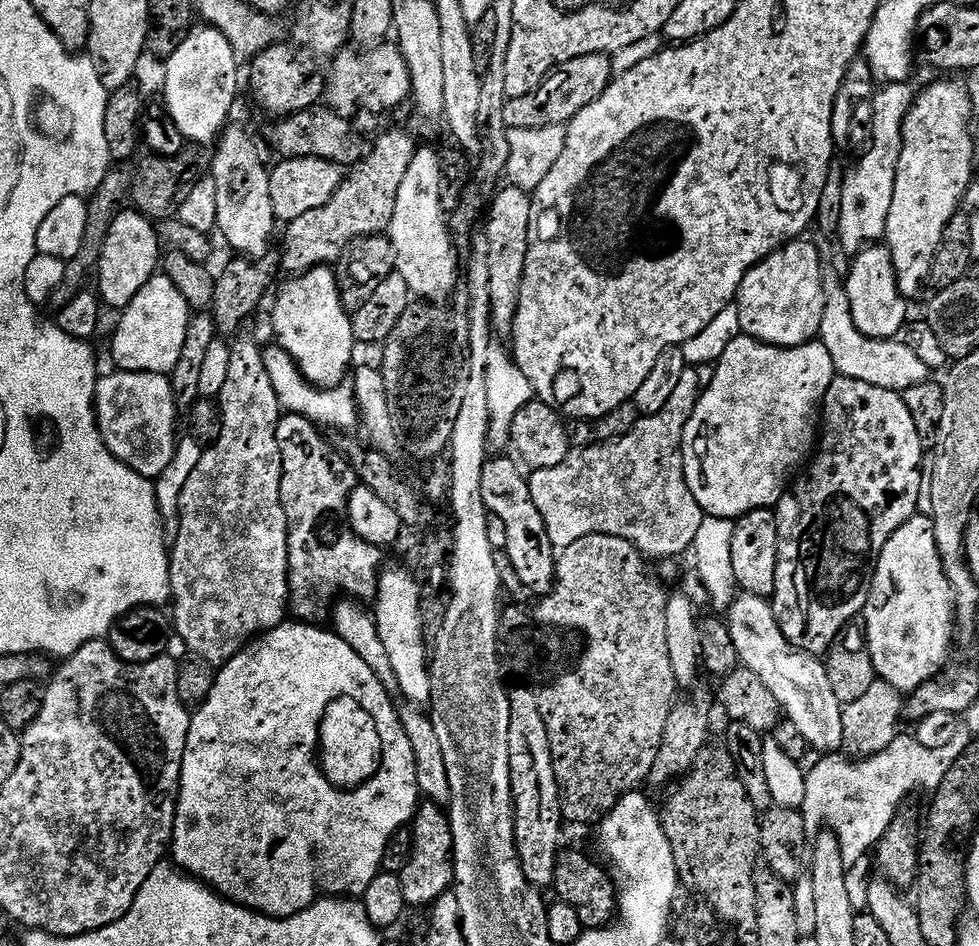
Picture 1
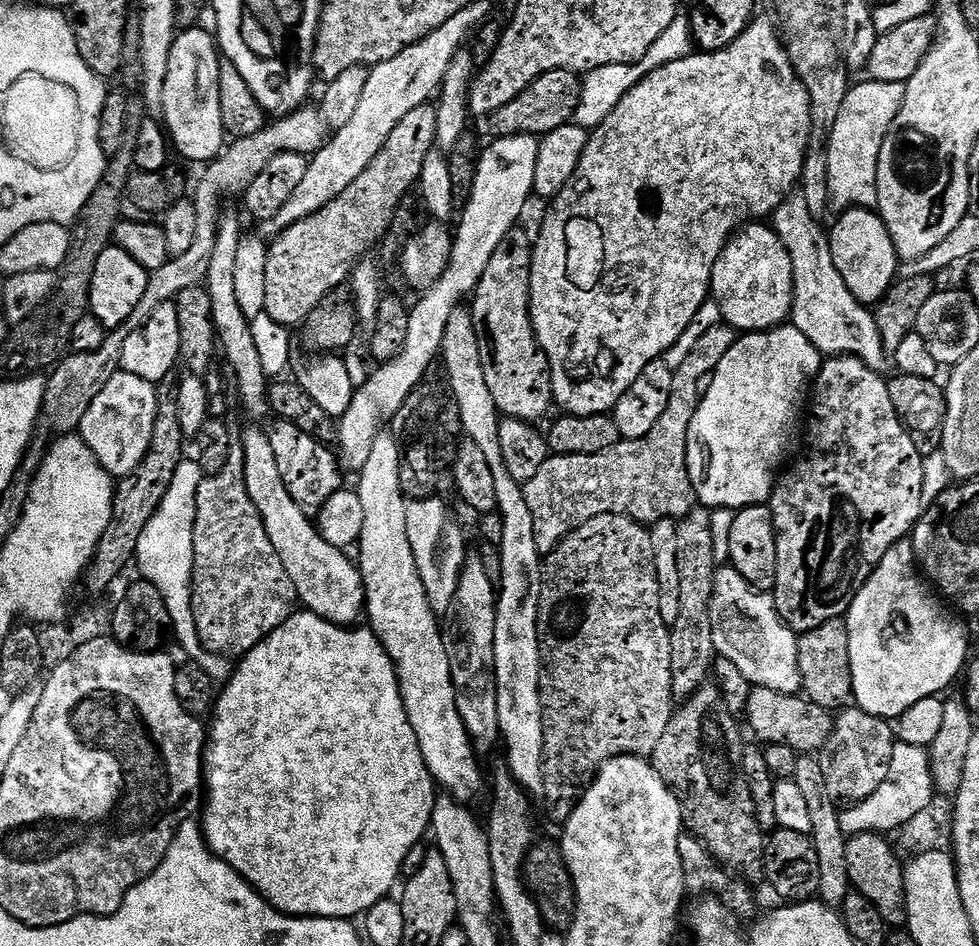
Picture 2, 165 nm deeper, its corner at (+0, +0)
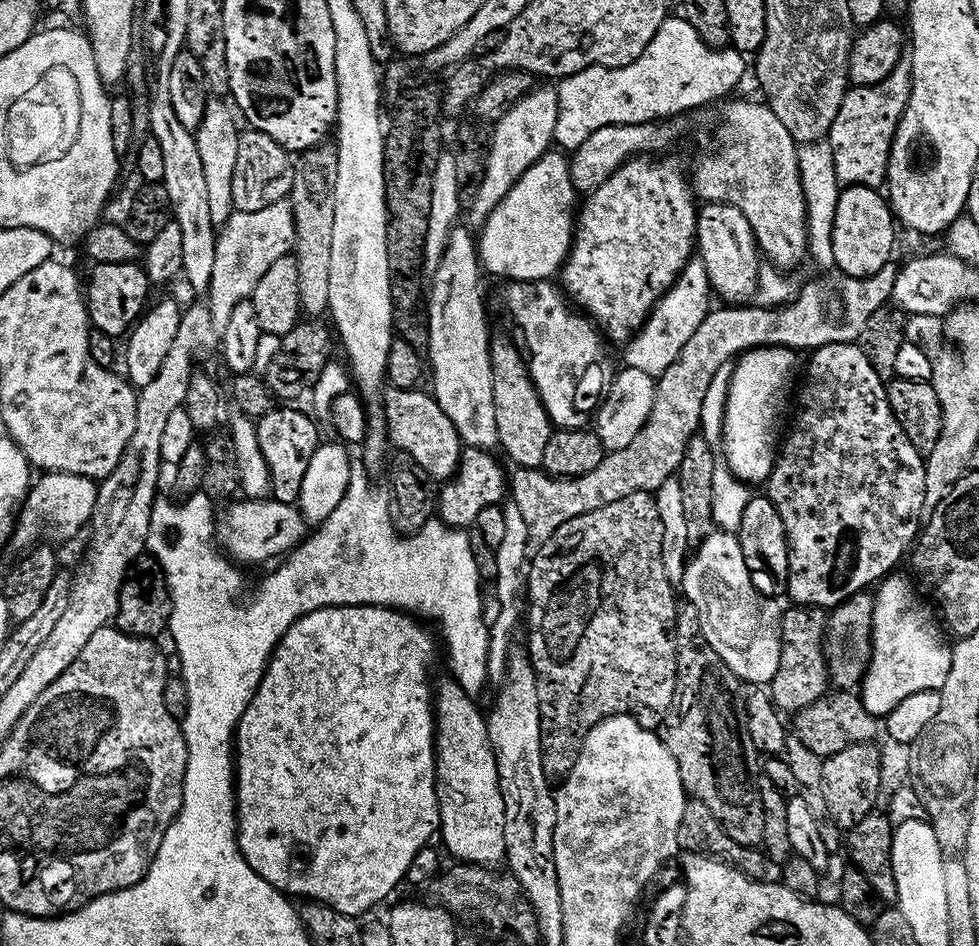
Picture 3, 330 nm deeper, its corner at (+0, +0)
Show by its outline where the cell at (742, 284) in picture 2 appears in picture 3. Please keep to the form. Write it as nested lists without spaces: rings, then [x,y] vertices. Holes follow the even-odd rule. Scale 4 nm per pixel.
[[[705,203],[698,212],[696,243],[698,256],[705,260],[713,293],[729,305],[747,305],[760,289],[762,253],[750,222],[746,222],[746,214],[732,204]]]

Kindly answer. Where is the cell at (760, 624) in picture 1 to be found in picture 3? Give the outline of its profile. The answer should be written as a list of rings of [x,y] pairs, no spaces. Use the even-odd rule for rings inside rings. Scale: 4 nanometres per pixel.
[[[716,530],[701,542],[698,551],[687,562],[682,592],[688,595],[690,603],[696,607],[700,615],[700,628],[704,631],[703,643],[708,644],[734,670],[734,674],[745,685],[771,685],[773,678],[780,670],[782,646],[780,645],[780,622],[782,608],[772,600],[767,600],[756,589],[754,573],[748,568],[746,558],[742,554],[739,535]]]

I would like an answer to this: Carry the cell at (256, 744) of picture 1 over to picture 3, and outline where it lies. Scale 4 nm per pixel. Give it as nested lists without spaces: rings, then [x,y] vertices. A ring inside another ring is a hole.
[[[320,608],[317,612],[311,612],[302,617],[292,629],[280,639],[280,645],[268,663],[268,672],[262,678],[258,694],[254,702],[246,710],[238,729],[238,839],[240,852],[246,858],[246,862],[266,882],[270,882],[280,892],[289,897],[305,896],[308,902],[328,904],[334,910],[338,910],[347,916],[363,917],[363,912],[376,908],[396,887],[405,883],[410,862],[418,855],[418,850],[429,847],[433,843],[432,835],[437,835],[440,827],[440,793],[436,783],[436,714],[434,711],[434,680],[432,684],[432,659],[436,656],[436,644],[432,636],[423,628],[425,625],[419,619],[405,614],[394,608]]]

